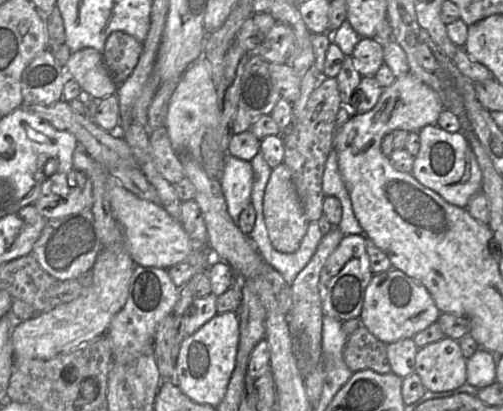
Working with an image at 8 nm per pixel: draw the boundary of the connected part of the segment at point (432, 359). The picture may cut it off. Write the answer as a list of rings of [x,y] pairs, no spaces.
[[[443,337],[418,349],[415,374],[427,391],[450,391],[466,383],[466,362],[458,341]]]

